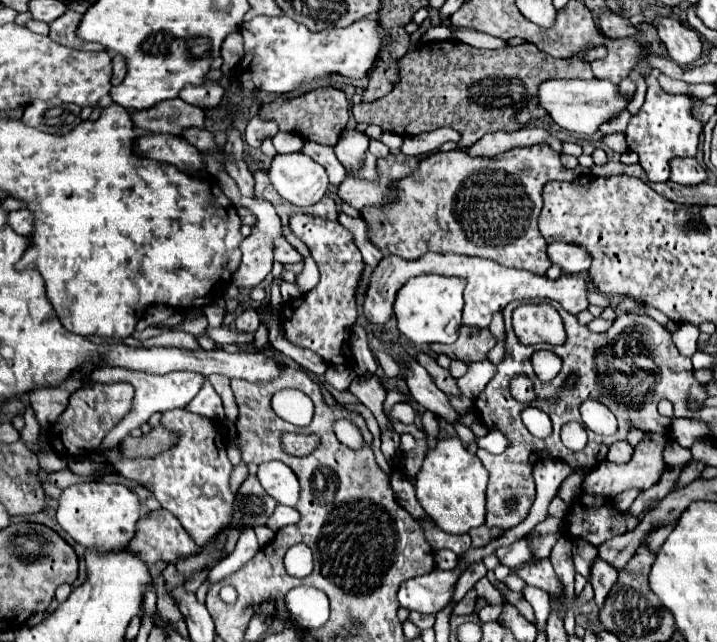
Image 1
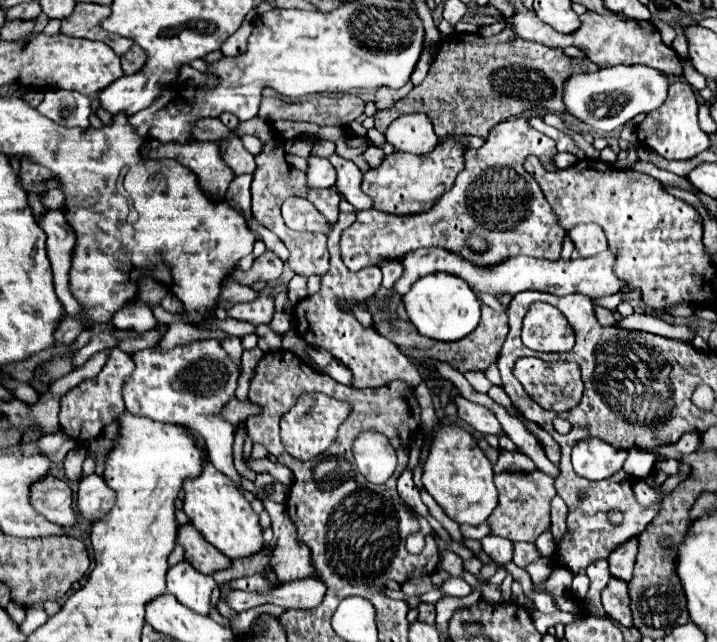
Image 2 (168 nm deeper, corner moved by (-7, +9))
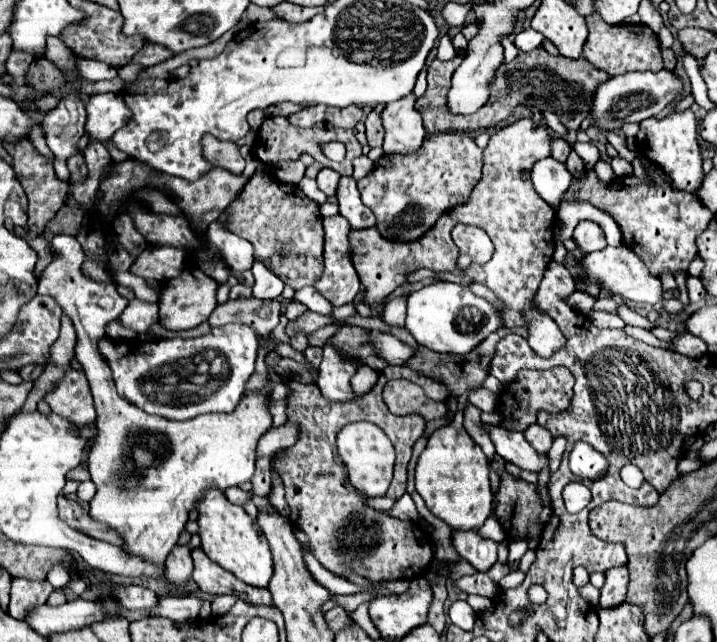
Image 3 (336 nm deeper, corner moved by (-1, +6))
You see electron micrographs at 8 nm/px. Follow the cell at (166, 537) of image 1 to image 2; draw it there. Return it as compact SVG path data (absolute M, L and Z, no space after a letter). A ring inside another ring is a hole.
M192 523L178 527L176 543L182 545L186 551L184 561L194 565L204 575L212 575L218 569L230 567L230 559L224 557L224 553L220 553L208 541L204 541L204 537L196 531L196 527Z

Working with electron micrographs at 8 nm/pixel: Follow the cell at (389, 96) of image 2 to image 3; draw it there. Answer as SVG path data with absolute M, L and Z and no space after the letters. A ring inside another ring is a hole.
M376 106L368 116L366 116L366 138L368 138L368 146L382 146L382 138L384 138L384 128L382 128L382 120L380 120L380 112L384 110L384 106Z

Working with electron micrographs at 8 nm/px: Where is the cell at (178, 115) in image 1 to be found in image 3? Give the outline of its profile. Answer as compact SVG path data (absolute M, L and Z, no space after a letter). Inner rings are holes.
M204 136L202 144L204 144L204 154L212 166L224 168L232 174L244 172L244 158L240 156L240 150L234 142L222 142L214 136Z

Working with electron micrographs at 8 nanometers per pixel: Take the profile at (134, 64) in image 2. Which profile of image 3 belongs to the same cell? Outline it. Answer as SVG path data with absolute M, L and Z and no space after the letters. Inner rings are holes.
M144 44L142 52L138 52L132 58L132 62L134 64L142 64L142 66L156 66L156 64L160 64L160 62L172 58L172 56L174 56L174 52L162 48L160 44Z

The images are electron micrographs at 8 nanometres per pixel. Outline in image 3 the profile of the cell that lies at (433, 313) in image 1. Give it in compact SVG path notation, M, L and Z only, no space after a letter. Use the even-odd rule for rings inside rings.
M434 282L408 296L406 330L426 348L442 354L466 354L472 352L480 340L486 340L490 332L504 328L500 314L468 286Z

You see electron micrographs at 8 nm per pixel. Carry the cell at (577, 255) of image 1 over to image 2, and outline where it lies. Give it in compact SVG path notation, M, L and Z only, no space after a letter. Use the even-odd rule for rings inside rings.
M586 223L586 225L576 225L568 231L568 237L574 243L574 249L578 251L580 257L592 257L596 253L602 253L606 249L606 237L600 225Z

